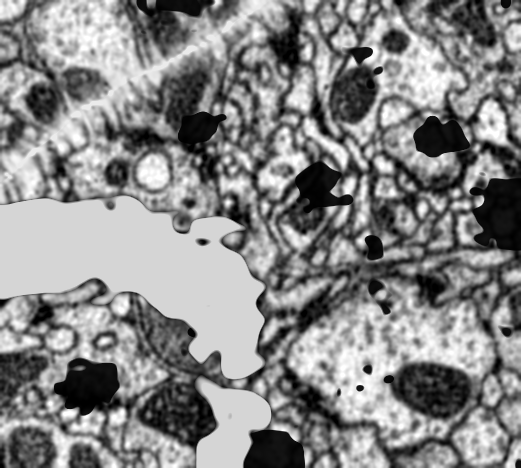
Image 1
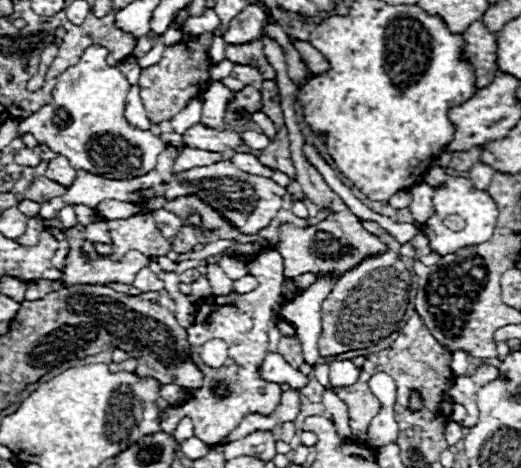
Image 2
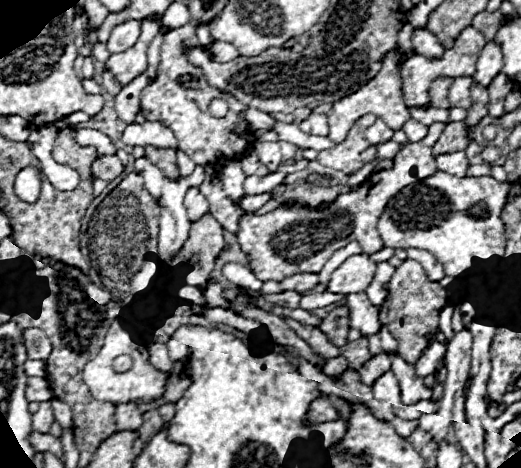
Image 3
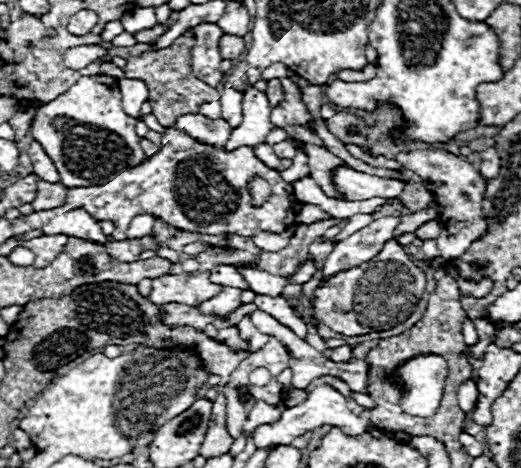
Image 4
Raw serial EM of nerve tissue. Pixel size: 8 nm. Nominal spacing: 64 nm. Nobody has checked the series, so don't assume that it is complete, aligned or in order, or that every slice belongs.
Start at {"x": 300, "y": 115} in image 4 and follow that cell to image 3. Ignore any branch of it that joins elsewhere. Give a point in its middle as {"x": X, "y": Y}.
{"x": 319, "y": 344}

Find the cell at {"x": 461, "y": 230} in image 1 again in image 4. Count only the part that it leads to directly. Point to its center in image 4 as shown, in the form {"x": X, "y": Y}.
{"x": 236, "y": 22}

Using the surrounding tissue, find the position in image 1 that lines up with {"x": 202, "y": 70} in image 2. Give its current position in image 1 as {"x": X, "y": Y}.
{"x": 434, "y": 186}

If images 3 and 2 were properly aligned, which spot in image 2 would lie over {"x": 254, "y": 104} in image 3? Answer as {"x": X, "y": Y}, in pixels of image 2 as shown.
{"x": 184, "y": 334}

